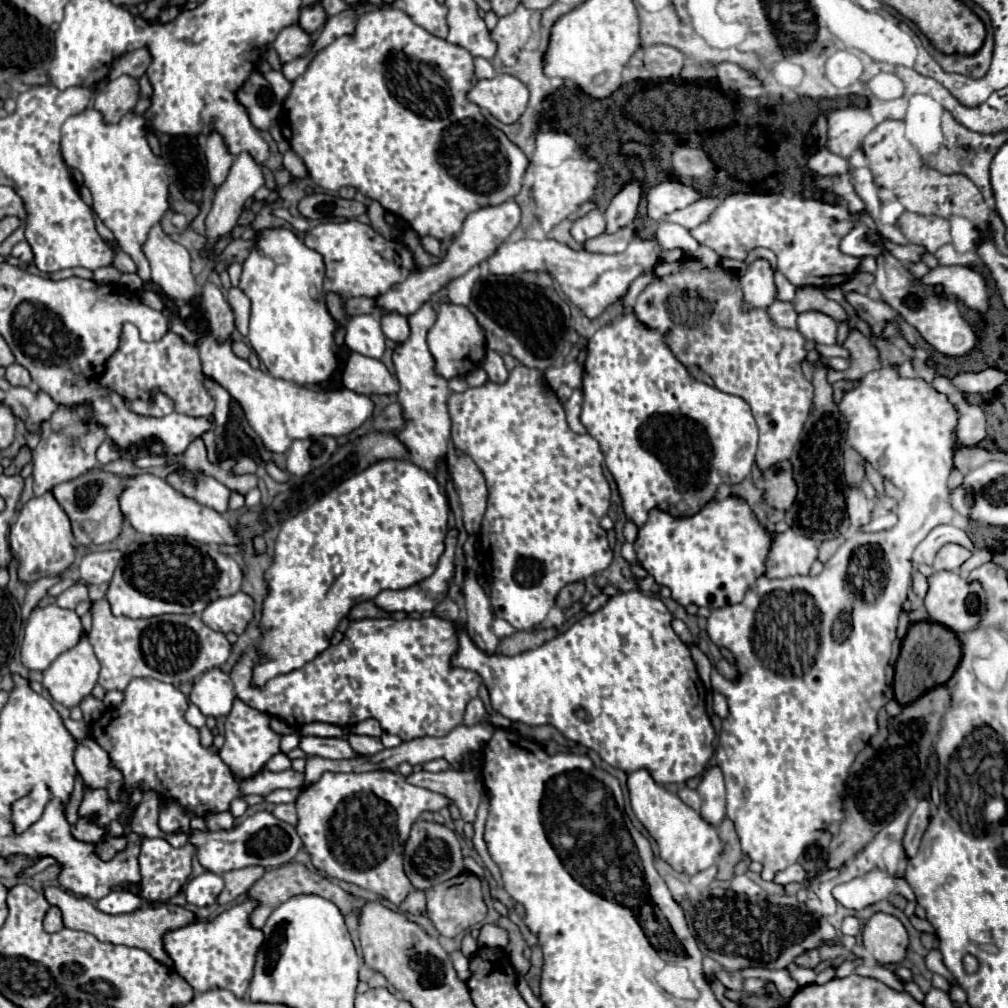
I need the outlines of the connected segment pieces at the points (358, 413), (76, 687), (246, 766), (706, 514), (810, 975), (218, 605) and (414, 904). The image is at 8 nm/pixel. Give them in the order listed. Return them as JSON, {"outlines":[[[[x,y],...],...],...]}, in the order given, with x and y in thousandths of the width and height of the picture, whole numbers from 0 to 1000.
{"outlines":[[[[204,323],[204,333],[200,333],[194,343],[198,347],[200,367],[206,375],[222,383],[232,397],[238,399],[248,423],[258,433],[260,440],[268,448],[284,448],[292,437],[315,435],[315,433],[341,433],[357,425],[371,407],[371,401],[365,393],[353,391],[345,385],[313,389],[304,383],[296,383],[286,377],[276,377],[258,365],[250,365],[246,357],[236,355],[230,349],[230,337],[218,339],[208,325]]],[[[81,631],[81,635],[60,649],[50,663],[46,663],[42,681],[48,685],[48,688],[63,698],[63,700],[77,700],[83,690],[87,690],[97,675],[99,657],[91,645],[91,639],[87,637],[87,631]]],[[[232,694],[230,706],[226,708],[224,714],[224,728],[222,728],[224,736],[218,744],[220,754],[228,760],[228,764],[238,770],[238,772],[248,772],[252,770],[252,766],[258,766],[262,762],[262,758],[278,746],[278,728],[274,728],[268,722],[268,712],[248,700],[244,700],[240,694]]],[[[722,492],[718,496],[704,496],[700,504],[694,504],[688,512],[683,514],[671,514],[661,506],[649,504],[641,520],[633,526],[629,546],[633,560],[649,571],[653,581],[663,581],[667,585],[667,593],[673,599],[690,599],[708,605],[722,599],[732,599],[748,575],[760,569],[760,552],[764,548],[766,534],[768,530],[752,518],[740,496],[734,492]]],[[[788,960],[784,962],[784,968],[798,980],[798,978],[804,978],[808,972],[810,972],[810,964],[808,962],[800,962],[800,960]]],[[[234,587],[232,591],[212,595],[210,599],[206,599],[206,603],[200,607],[200,615],[210,625],[216,625],[222,629],[224,627],[240,629],[252,613],[250,603],[252,603],[250,593],[242,587]]],[[[417,883],[407,885],[407,889],[397,897],[397,903],[405,905],[405,907],[421,907],[423,905],[423,889],[421,889],[421,885],[417,885]]]]}

